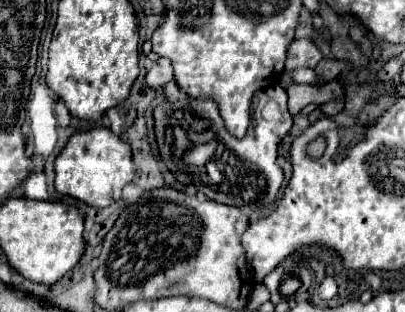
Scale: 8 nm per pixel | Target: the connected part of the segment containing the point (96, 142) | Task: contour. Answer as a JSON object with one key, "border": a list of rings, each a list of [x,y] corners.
{"border":[[[93,128],[89,132],[73,134],[55,160],[57,192],[77,198],[93,208],[107,208],[109,204],[117,202],[121,198],[123,186],[133,182],[133,178],[135,166],[131,160],[131,148],[109,128]]]}

